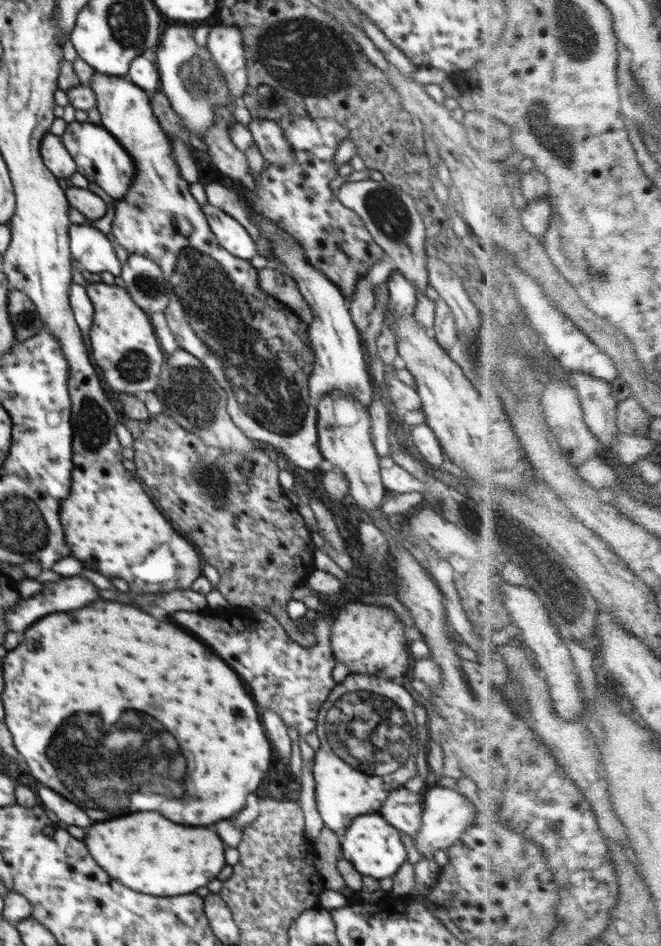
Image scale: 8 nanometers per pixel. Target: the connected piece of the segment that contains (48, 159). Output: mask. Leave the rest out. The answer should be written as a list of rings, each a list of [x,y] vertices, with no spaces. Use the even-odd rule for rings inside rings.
[[[48,133],[41,142],[40,152],[44,164],[56,178],[69,178],[77,172],[75,159],[66,150],[61,137]]]

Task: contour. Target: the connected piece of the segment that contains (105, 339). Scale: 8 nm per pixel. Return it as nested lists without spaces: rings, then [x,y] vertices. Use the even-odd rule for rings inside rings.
[[[98,279],[96,283],[90,282],[87,285],[87,294],[94,308],[93,323],[89,333],[90,348],[96,360],[96,366],[104,376],[104,382],[108,382],[114,391],[133,395],[141,396],[154,391],[156,386],[161,384],[160,373],[165,353],[159,345],[149,315],[133,302],[125,288],[117,285],[109,286]]]

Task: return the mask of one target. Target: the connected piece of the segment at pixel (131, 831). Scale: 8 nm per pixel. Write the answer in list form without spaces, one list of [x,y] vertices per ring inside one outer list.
[[[138,812],[138,814],[128,814],[122,818],[110,820],[110,822],[96,822],[90,826],[84,842],[92,858],[110,875],[110,878],[138,893],[158,897],[196,893],[196,890],[206,887],[215,880],[226,864],[224,844],[218,838],[218,834],[206,828],[180,826],[176,822],[166,820],[158,812]]]

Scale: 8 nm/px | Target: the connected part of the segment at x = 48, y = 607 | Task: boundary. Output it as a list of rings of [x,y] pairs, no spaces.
[[[70,576],[70,578],[60,578],[56,582],[50,582],[42,588],[42,592],[30,596],[30,598],[20,598],[16,605],[3,612],[8,630],[22,633],[28,626],[32,626],[38,618],[52,614],[52,612],[66,612],[66,610],[76,610],[82,608],[98,598],[98,588],[82,576]]]

